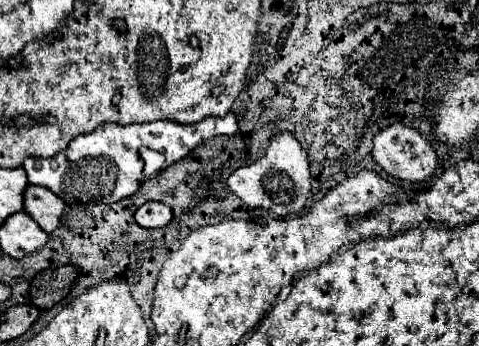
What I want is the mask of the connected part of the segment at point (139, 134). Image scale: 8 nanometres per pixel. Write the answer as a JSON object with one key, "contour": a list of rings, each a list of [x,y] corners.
{"contour":[[[228,112],[222,118],[206,116],[198,124],[178,124],[170,120],[156,120],[148,124],[102,124],[100,128],[76,136],[66,150],[52,158],[26,158],[22,168],[28,174],[28,182],[44,186],[60,196],[64,202],[74,204],[112,204],[122,198],[128,198],[138,192],[140,184],[150,179],[144,173],[144,160],[140,155],[142,146],[159,152],[166,157],[166,166],[182,160],[194,150],[200,142],[214,138],[218,134],[234,134],[238,130],[234,112]]]}

